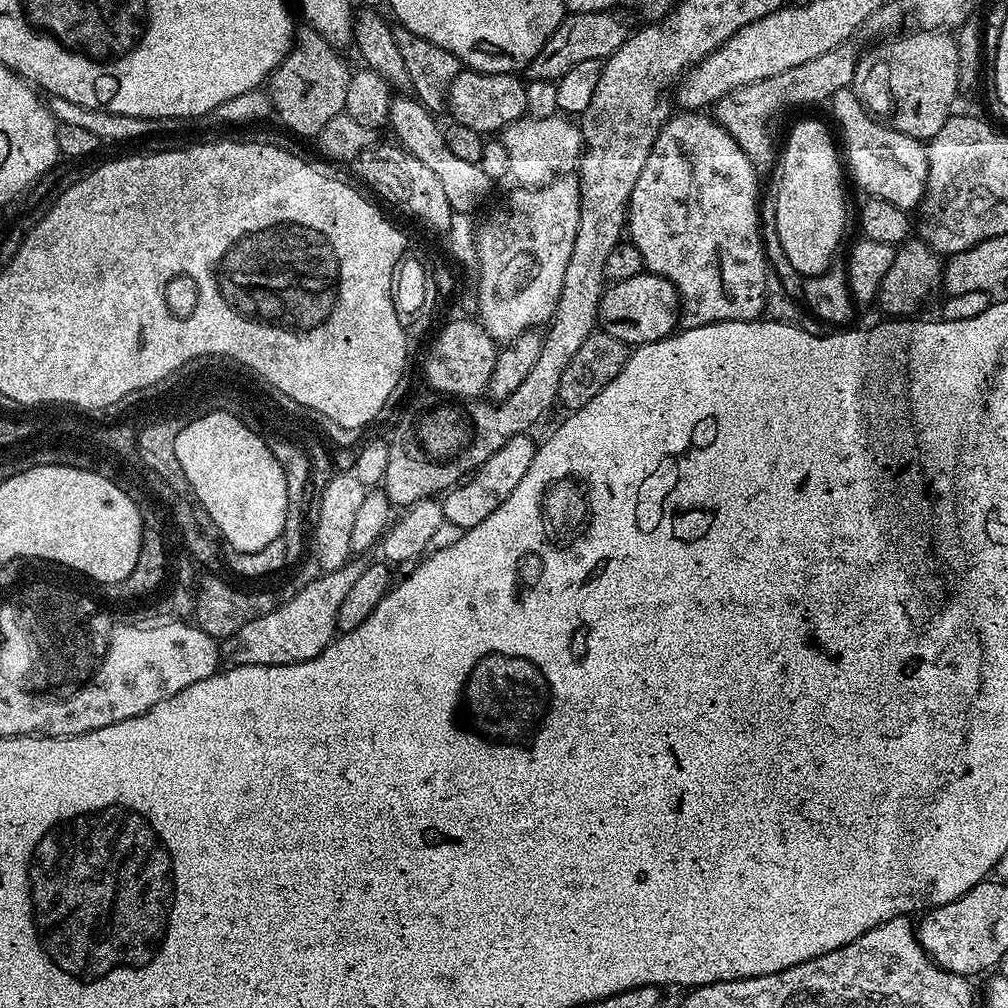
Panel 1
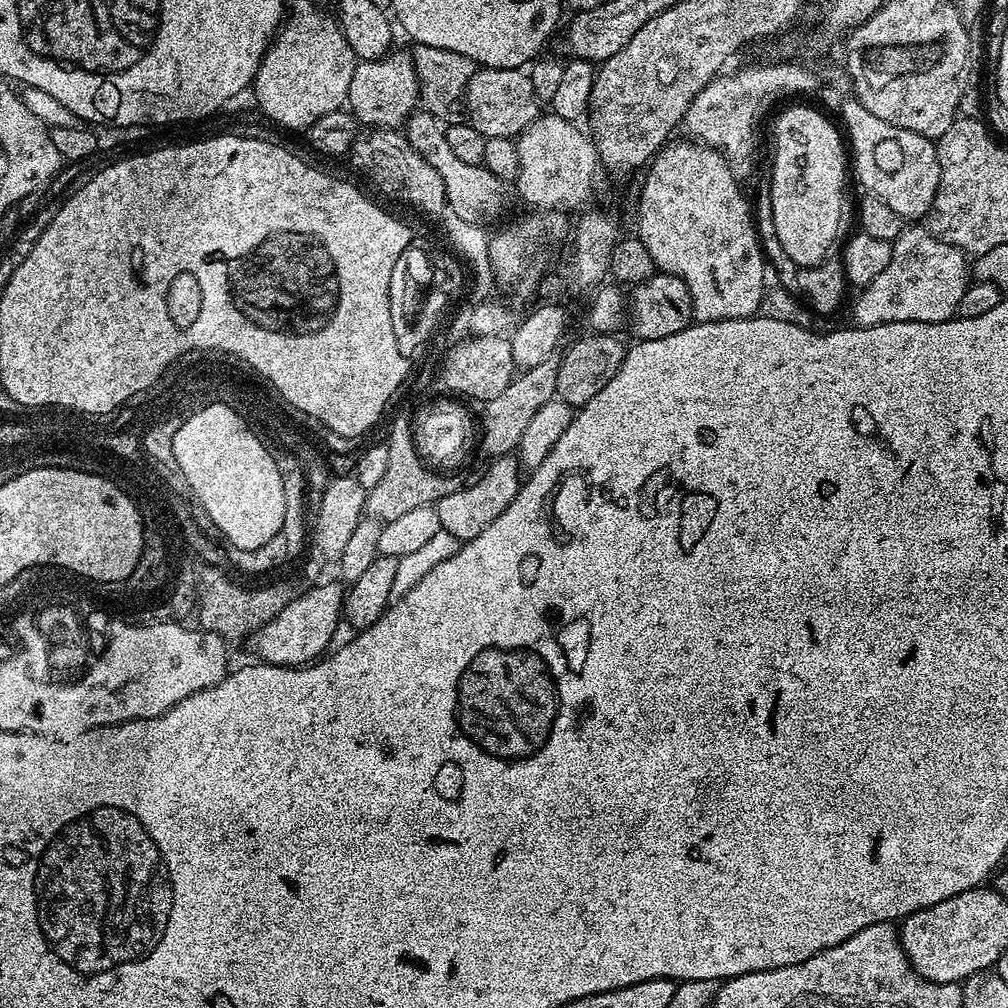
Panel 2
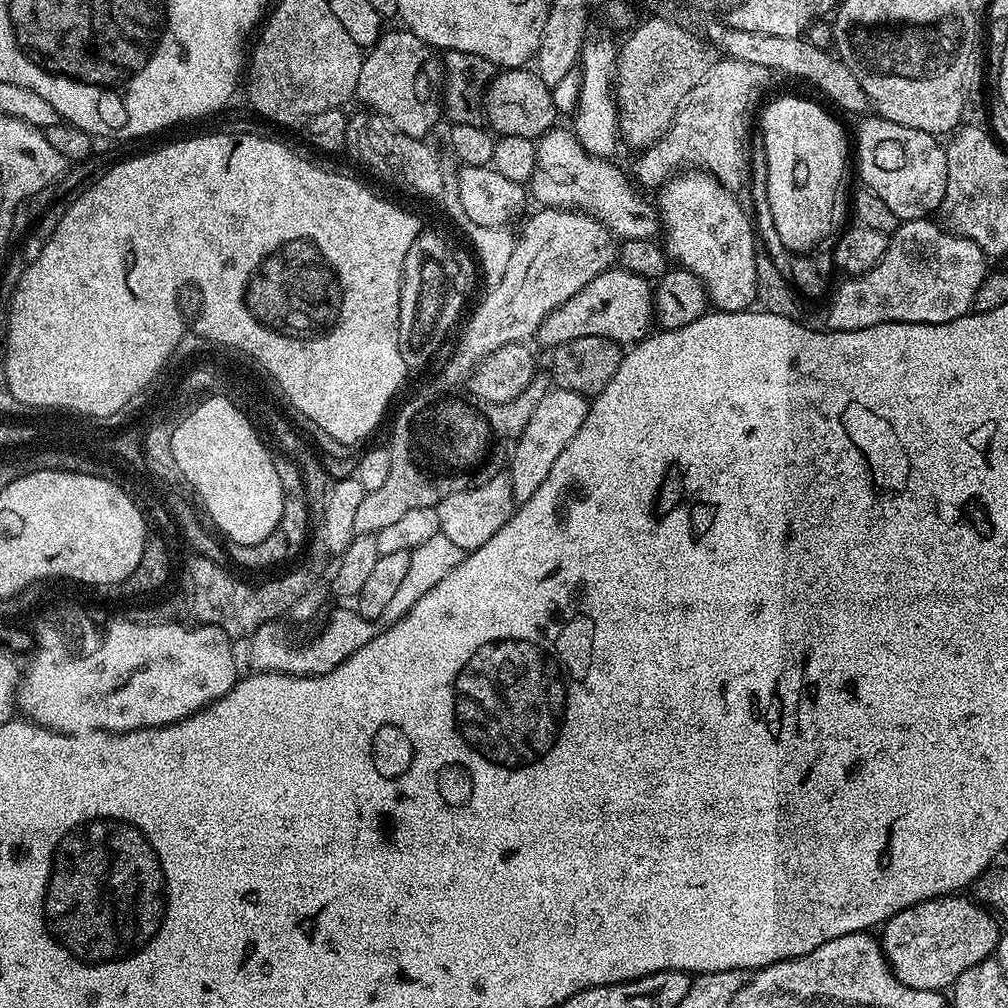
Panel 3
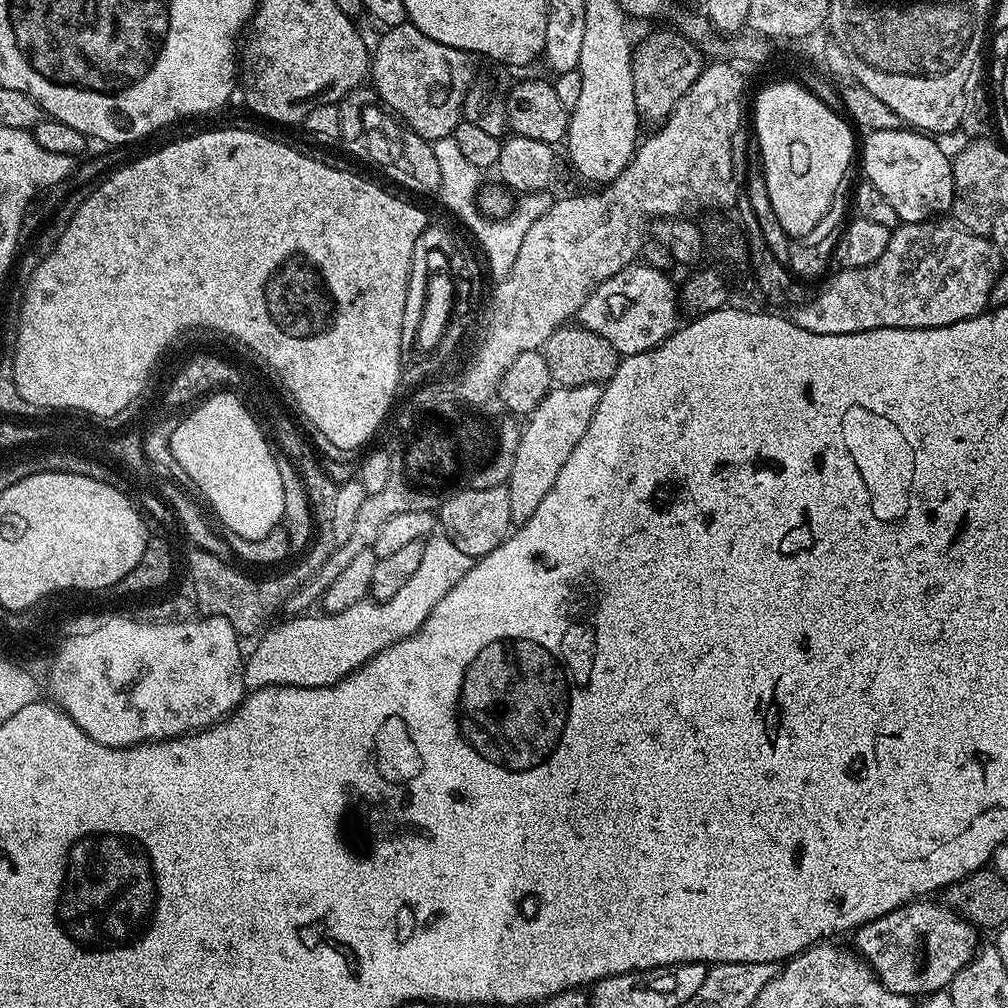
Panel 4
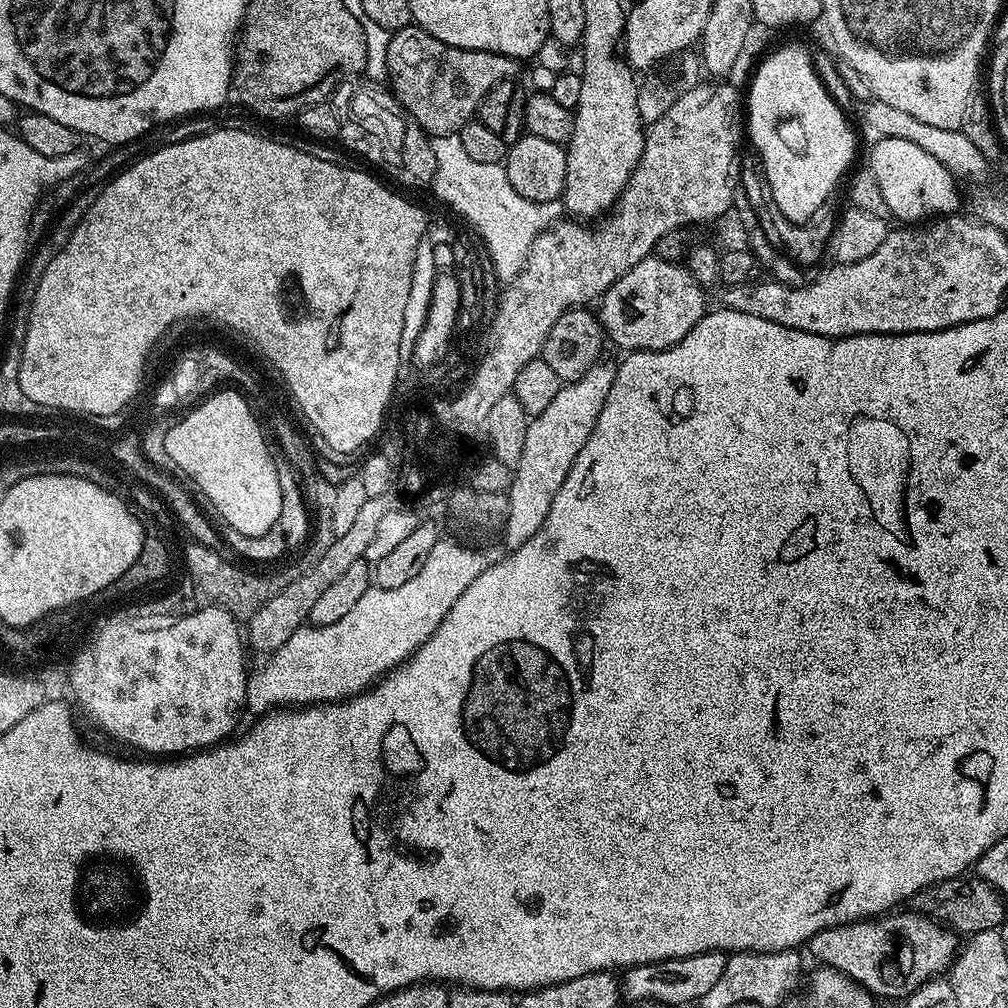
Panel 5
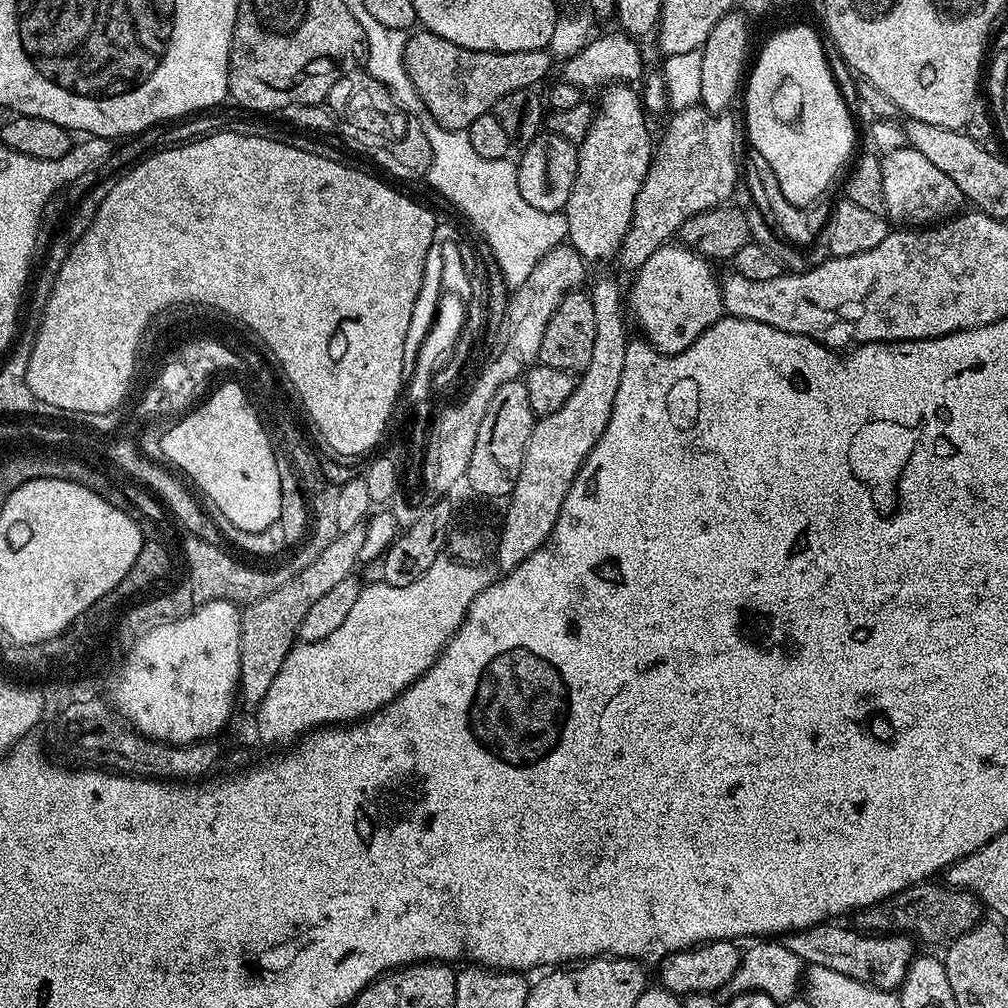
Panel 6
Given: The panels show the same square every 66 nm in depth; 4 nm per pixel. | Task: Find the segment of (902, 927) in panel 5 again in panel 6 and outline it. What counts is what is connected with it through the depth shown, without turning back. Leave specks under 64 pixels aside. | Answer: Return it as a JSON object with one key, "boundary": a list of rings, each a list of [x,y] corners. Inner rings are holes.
{"boundary":[[[825,922],[799,928],[797,932],[787,933],[782,943],[805,965],[826,966],[826,970],[838,970],[838,974],[846,974],[876,988],[899,989],[914,959],[913,937],[908,934],[861,934],[855,927],[843,928],[840,924],[843,923]]]}

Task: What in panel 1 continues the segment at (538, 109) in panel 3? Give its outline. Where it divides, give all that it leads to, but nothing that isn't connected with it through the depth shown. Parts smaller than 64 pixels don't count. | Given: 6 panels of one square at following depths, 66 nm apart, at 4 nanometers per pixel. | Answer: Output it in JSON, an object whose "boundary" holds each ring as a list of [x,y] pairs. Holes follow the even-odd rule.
{"boundary":[[[462,70],[454,78],[454,82],[448,87],[446,101],[447,111],[452,111],[451,119],[462,126],[470,126],[470,130],[481,134],[500,134],[508,124],[525,115],[526,90],[525,81],[519,80],[519,75],[510,72],[473,72]]]}

